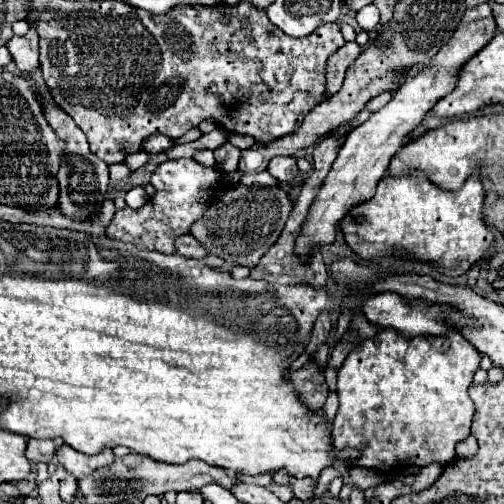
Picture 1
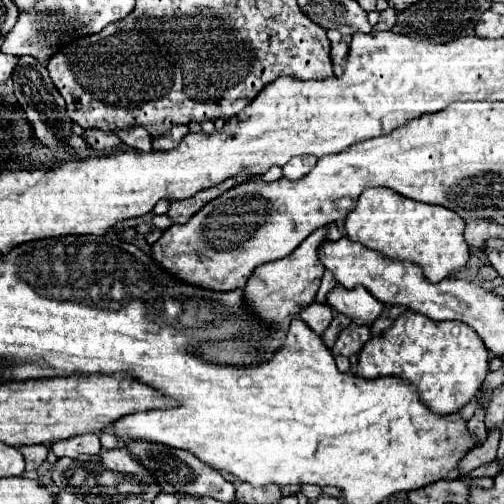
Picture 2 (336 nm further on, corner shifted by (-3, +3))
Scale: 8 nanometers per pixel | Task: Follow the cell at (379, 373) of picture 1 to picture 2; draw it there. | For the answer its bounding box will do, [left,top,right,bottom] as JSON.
[356,311,488,415]

